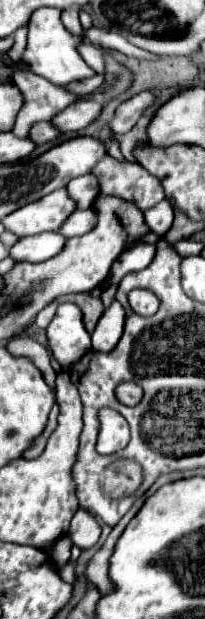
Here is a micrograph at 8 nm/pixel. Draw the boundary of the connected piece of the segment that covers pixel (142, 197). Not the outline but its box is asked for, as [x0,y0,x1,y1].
[94,153,164,211]

